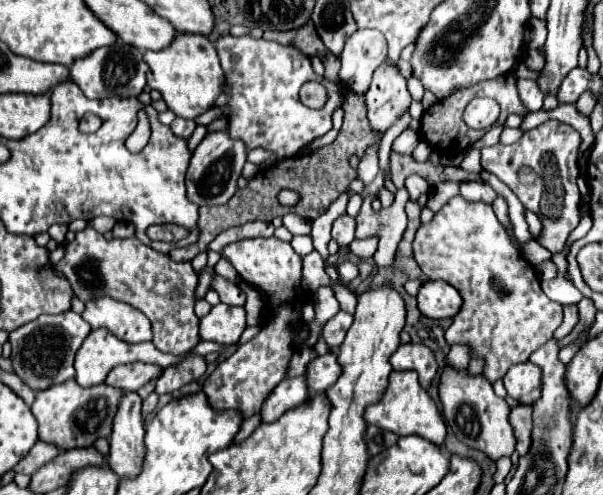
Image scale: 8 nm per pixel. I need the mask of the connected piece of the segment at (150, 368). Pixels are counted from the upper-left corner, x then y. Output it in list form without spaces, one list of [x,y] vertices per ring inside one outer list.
[[[135,361],[135,363],[129,363],[129,365],[115,367],[109,373],[109,377],[105,379],[105,383],[107,385],[113,385],[113,387],[121,387],[125,391],[139,391],[149,381],[161,377],[161,373],[163,373],[163,367],[161,365]]]

